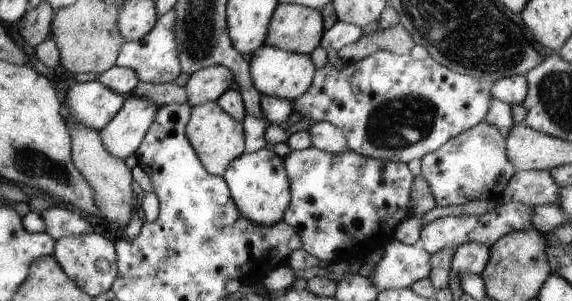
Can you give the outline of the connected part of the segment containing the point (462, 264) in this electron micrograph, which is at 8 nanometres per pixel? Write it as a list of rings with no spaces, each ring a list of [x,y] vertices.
[[[467,242],[456,248],[450,268],[460,284],[463,274],[481,276],[489,261],[489,250],[489,246],[479,244],[479,242]]]

